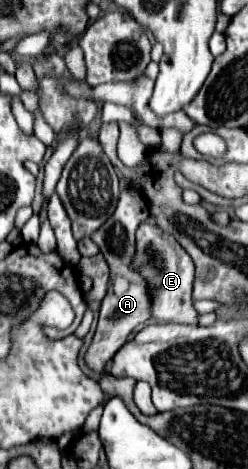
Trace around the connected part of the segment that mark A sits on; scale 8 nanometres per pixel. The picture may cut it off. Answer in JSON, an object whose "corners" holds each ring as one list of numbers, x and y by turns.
{"corners":[[122,190,114,214,104,222,104,226,100,226,100,230,96,230,96,234,90,236,98,244,102,256,110,266,110,288,100,306,100,318,94,338,84,352,86,366,96,374,106,374,108,358,116,354,116,350,130,338,132,330,138,324,150,320,150,296,148,296,146,282,130,268,130,260,136,250,136,242,134,242,136,222,140,220,142,220,142,202,138,202,138,194,128,194,128,190]]}

